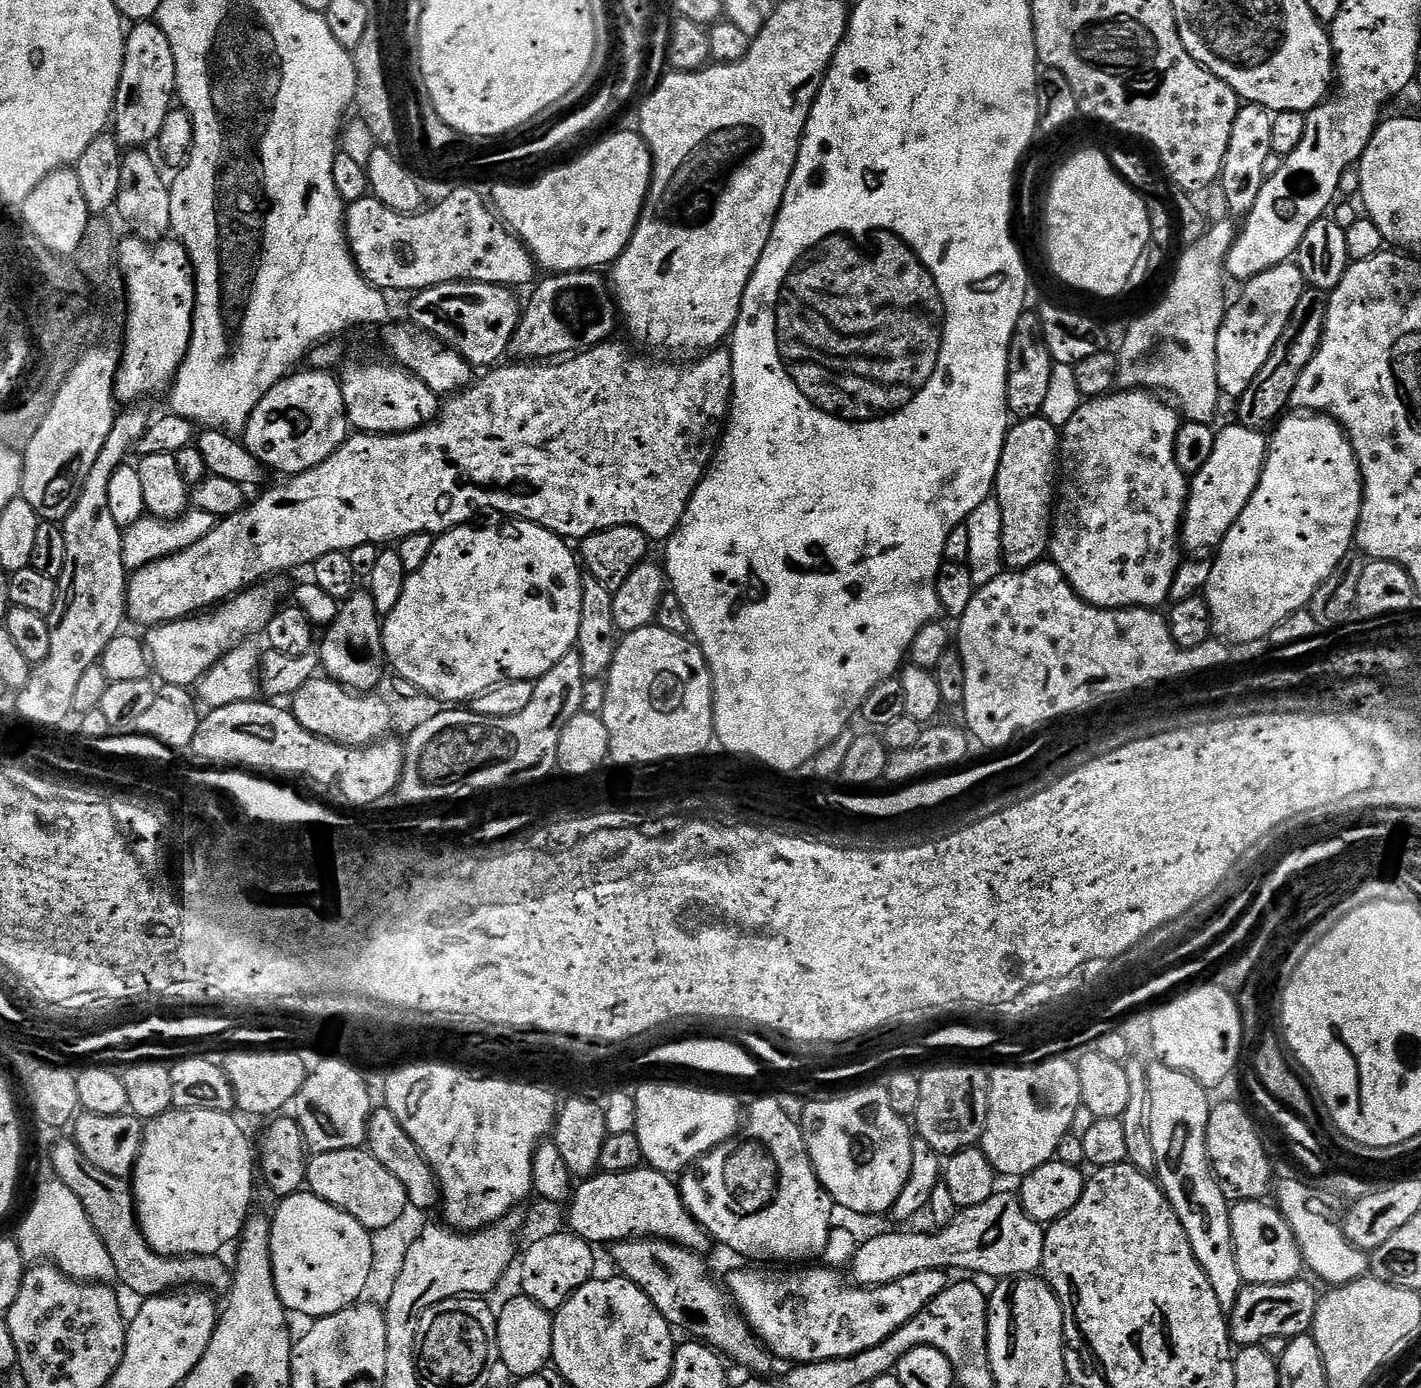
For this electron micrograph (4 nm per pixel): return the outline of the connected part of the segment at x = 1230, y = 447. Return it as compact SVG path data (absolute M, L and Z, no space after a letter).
M1232 422L1229 428L1216 432L1210 459L1190 480L1190 495L1182 525L1182 544L1187 551L1189 548L1192 554L1204 554L1200 552L1207 548L1219 548L1230 526L1234 526L1238 514L1242 514L1246 502L1250 502L1268 457L1269 437L1264 435L1261 429L1247 428L1238 422Z

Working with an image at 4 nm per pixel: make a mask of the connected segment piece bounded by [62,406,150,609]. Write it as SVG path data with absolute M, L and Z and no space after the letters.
M134 406L124 411L121 411L115 420L114 426L111 427L110 435L106 438L106 443L102 446L102 451L98 454L97 461L94 462L93 469L90 470L90 475L83 483L83 488L79 492L78 502L67 518L62 522L62 529L65 538L65 558L76 558L76 572L92 572L92 586L96 586L96 592L104 594L100 598L110 600L110 604L116 604L120 600L120 592L122 592L122 607L127 609L128 606L128 577L130 575L129 569L124 563L124 532L119 524L114 521L113 515L108 505L108 485L110 485L110 478L112 478L116 469L121 467L127 458L125 458L133 451L136 442L142 438L142 434L148 429L150 423L150 416L140 410L138 406Z

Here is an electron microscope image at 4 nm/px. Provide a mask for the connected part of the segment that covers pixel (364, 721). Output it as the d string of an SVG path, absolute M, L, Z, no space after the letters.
M314 678L290 697L290 711L310 734L321 736L348 748L366 748L389 735L392 728L392 708L380 694L361 694L337 684L331 678Z

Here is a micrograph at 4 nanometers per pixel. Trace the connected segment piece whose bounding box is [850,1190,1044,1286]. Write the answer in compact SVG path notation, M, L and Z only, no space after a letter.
M1003 1190L986 1202L955 1213L951 1221L931 1236L928 1232L889 1230L860 1246L850 1260L851 1279L860 1286L889 1284L910 1274L931 1268L981 1272L995 1278L1019 1278L1035 1273L1044 1259L1044 1232L1041 1225L1024 1213L1019 1199Z

